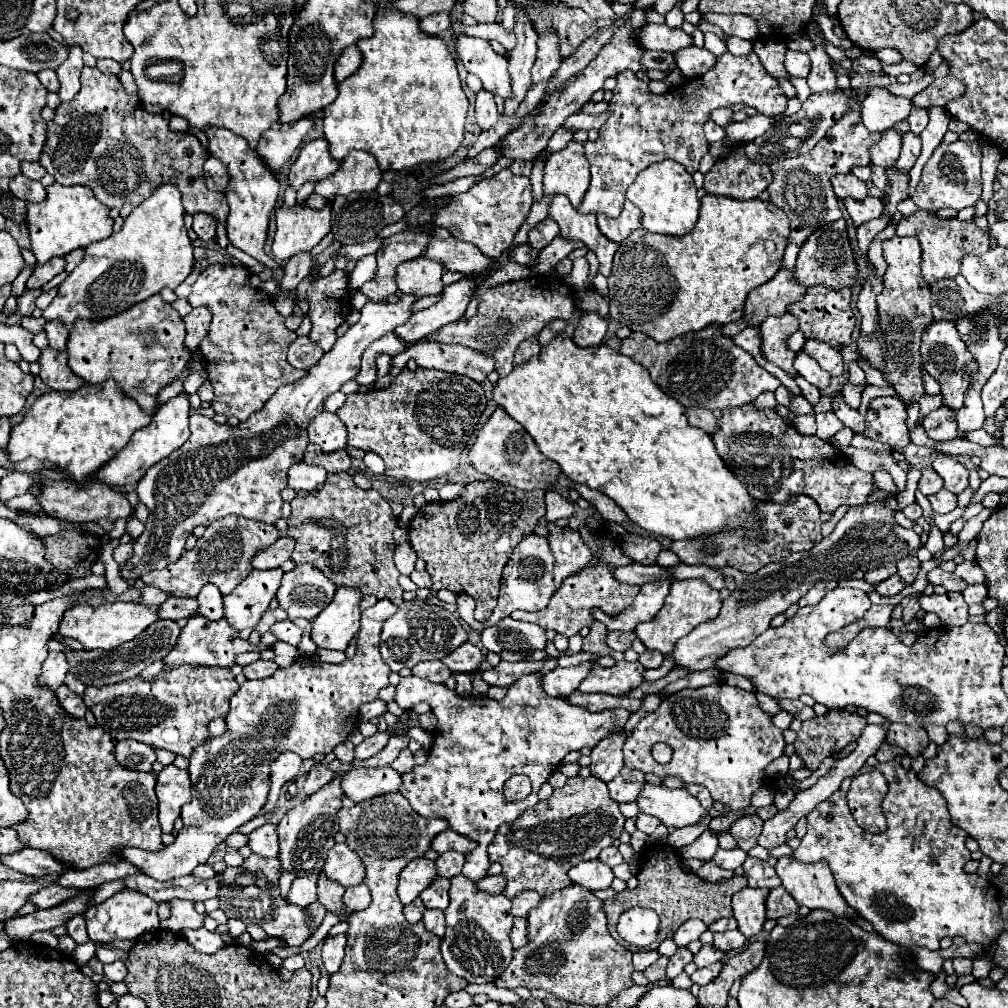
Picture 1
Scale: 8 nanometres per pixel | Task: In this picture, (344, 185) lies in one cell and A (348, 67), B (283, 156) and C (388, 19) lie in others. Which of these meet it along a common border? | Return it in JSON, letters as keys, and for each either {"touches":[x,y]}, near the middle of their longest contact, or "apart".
{"A":"apart","B":"apart","C":{"touches":[369,154]}}

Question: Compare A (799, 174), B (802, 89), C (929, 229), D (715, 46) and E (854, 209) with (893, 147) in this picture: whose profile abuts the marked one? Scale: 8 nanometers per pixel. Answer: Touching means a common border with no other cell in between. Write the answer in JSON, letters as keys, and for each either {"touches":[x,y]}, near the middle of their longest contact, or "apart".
{"A":{"touches":[872,146]},"B":"apart","C":"apart","D":"apart","E":"apart"}

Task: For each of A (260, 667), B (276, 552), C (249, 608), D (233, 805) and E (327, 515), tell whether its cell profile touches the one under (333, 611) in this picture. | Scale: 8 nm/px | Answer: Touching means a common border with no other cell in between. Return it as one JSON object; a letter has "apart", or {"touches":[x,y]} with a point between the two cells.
{"A":"apart","B":"apart","C":"apart","D":{"touches":[359,623]},"E":{"touches":[353,586]}}

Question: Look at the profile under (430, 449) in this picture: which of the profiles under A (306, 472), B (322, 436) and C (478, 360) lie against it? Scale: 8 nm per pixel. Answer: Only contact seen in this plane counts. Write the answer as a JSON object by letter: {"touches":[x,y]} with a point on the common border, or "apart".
{"A":"apart","B":{"touches":[344,425]},"C":{"touches":[451,372]}}

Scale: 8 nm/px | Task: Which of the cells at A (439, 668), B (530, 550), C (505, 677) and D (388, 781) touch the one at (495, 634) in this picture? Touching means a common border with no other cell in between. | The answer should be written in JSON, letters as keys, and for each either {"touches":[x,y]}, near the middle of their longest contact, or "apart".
{"A":"apart","B":{"touches":[495,623]},"C":{"touches":[524,659]},"D":"apart"}

